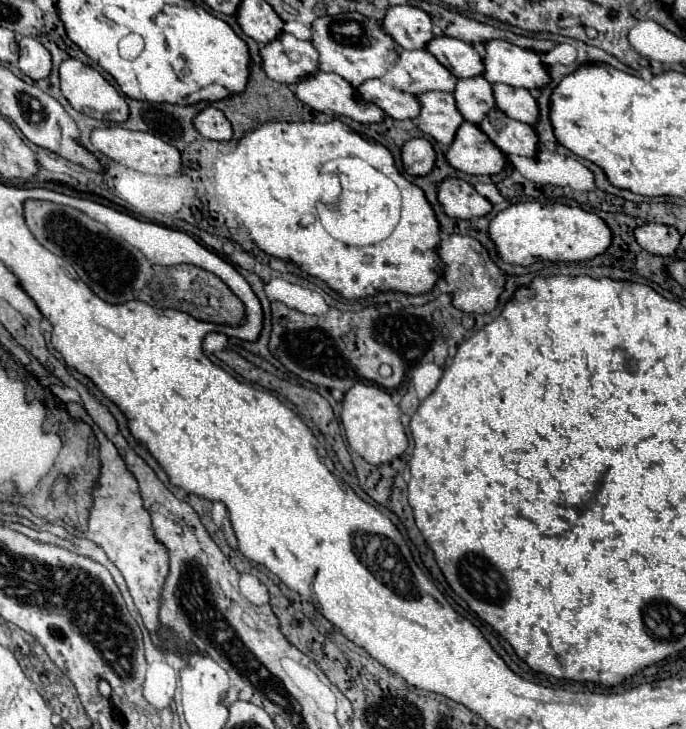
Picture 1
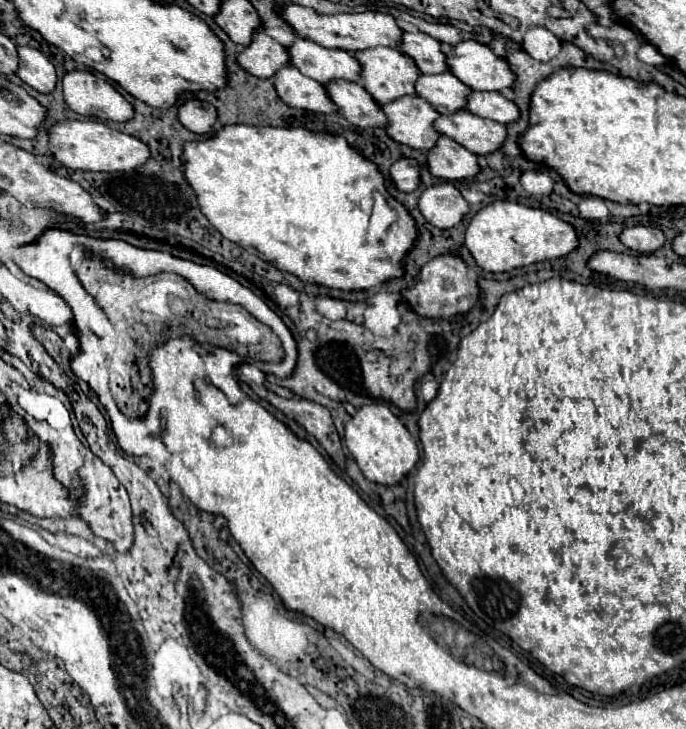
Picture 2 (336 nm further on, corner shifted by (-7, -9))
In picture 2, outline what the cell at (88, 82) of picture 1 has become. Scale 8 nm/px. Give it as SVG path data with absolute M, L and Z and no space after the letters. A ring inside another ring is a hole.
M73 70L63 76L67 106L85 118L127 122L135 116L133 106L105 80L89 70Z

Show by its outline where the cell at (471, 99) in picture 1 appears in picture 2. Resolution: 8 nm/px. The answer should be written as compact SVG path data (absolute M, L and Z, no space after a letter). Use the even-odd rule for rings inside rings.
M451 72L435 76L421 74L415 90L417 96L427 98L427 102L431 102L431 106L435 106L439 114L455 114L459 110L465 110L467 98L473 92L467 84L459 82L459 78L455 78Z

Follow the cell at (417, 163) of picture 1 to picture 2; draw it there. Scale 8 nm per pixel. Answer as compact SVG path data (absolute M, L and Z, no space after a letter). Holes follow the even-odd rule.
M401 158L391 166L391 178L401 192L413 192L421 184L419 162L415 158Z

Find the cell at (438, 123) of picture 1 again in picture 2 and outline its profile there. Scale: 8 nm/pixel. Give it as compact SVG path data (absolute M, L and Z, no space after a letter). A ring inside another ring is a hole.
M419 96L399 98L383 104L383 112L389 118L387 134L395 142L417 150L431 150L437 144L439 132L435 128L435 120L441 114L427 100Z

